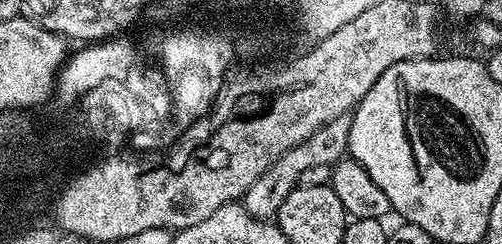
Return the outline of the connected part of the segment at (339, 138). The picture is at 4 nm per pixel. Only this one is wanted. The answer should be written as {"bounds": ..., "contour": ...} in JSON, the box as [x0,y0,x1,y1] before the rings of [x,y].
{"bounds":[244,115,350,220],"contour":[[[341,115],[334,121],[328,121],[328,125],[316,129],[300,145],[288,149],[288,153],[279,157],[260,177],[256,177],[256,181],[252,181],[252,185],[246,190],[244,206],[247,213],[254,215],[257,219],[273,220],[277,216],[280,205],[284,205],[284,197],[288,197],[288,193],[292,193],[298,186],[300,173],[304,173],[304,169],[312,169],[312,165],[337,163],[347,154],[349,136],[350,115]]]}

